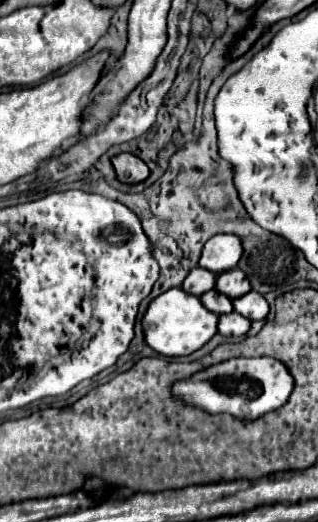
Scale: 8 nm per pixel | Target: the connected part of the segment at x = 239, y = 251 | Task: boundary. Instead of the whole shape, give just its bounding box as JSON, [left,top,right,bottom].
[199,235,243,273]

